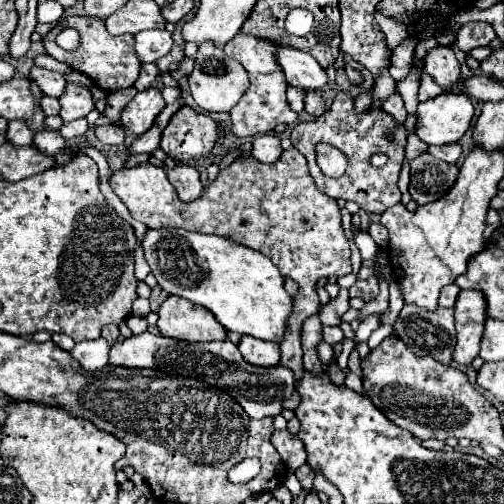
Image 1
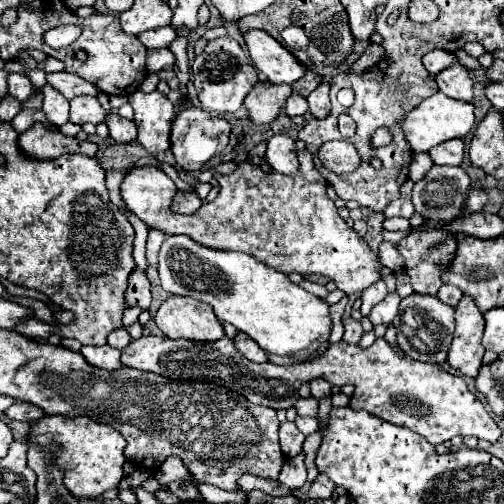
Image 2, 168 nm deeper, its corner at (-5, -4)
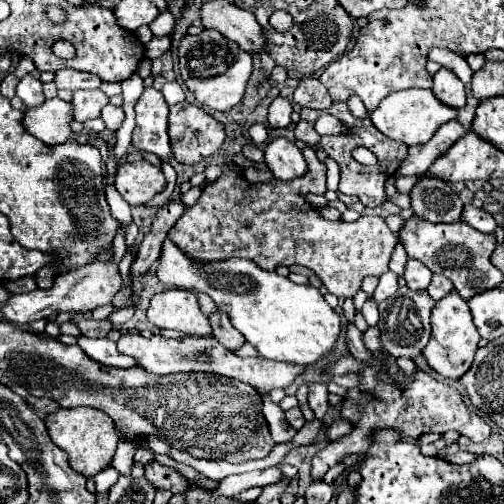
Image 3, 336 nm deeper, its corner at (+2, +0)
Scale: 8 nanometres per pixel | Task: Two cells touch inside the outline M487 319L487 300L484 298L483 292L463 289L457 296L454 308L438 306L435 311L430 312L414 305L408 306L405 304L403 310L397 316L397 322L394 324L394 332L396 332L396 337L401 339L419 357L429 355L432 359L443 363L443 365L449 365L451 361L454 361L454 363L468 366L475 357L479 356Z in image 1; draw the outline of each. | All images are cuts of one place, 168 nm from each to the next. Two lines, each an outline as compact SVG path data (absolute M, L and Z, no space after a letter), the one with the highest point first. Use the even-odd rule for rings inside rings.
M463 289L454 306L457 344L453 361L470 365L479 356L487 316L487 300L479 290Z
M405 304L397 316L394 332L396 332L396 337L401 339L419 357L429 355L443 365L449 365L453 361L453 350L457 344L454 308L438 306L435 311L430 312L414 305Z

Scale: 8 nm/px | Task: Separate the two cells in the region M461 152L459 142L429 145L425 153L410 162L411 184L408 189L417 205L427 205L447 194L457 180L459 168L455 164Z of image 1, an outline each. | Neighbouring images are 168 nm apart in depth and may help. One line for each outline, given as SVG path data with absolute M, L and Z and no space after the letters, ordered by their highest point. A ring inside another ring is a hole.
M459 142L440 146L429 145L427 151L430 155L433 155L433 157L441 159L441 161L456 164L457 159L459 159L459 156L462 154L462 146Z
M421 153L410 162L411 184L409 194L419 206L440 199L451 189L459 173L459 168L430 155Z

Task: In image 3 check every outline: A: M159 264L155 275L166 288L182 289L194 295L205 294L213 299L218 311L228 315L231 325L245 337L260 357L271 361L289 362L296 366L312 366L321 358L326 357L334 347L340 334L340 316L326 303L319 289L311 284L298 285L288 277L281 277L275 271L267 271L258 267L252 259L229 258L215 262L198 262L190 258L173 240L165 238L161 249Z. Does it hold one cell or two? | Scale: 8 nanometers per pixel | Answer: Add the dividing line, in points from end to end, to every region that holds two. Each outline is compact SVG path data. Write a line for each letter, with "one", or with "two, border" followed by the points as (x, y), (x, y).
A: one

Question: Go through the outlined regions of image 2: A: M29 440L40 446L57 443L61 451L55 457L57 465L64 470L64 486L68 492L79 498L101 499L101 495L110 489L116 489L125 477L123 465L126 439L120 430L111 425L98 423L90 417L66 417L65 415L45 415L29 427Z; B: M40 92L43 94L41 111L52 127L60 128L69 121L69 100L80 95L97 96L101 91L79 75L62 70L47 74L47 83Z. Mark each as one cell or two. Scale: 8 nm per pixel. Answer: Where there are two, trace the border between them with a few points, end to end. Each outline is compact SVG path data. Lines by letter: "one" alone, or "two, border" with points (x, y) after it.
A: one
B: two, border (47, 83), (53, 86), (65, 98), (69, 99)

